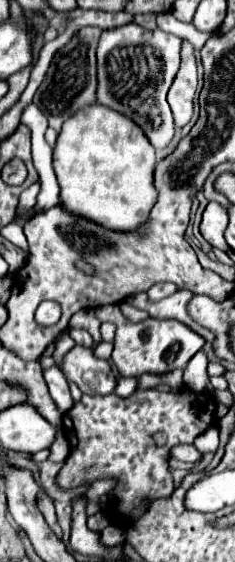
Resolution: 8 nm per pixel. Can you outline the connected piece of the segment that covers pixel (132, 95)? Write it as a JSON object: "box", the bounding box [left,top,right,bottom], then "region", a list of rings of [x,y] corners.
{"box":[98,23,180,149],"region":[[[136,23],[102,31],[98,45],[98,103],[130,117],[142,127],[148,141],[162,149],[170,143],[176,127],[166,103],[168,87],[180,65],[180,37],[154,29],[142,29]]]}

